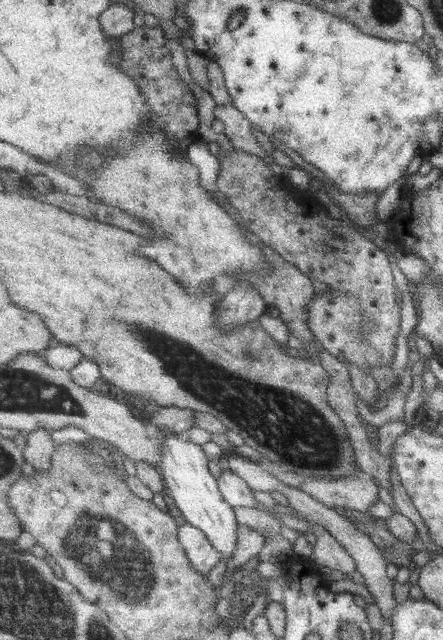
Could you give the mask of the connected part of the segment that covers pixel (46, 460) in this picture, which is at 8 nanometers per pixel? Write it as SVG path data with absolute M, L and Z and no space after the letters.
M40 428L27 433L28 446L24 449L29 466L37 469L38 473L50 473L53 468L53 457L57 452L57 444L48 428Z

